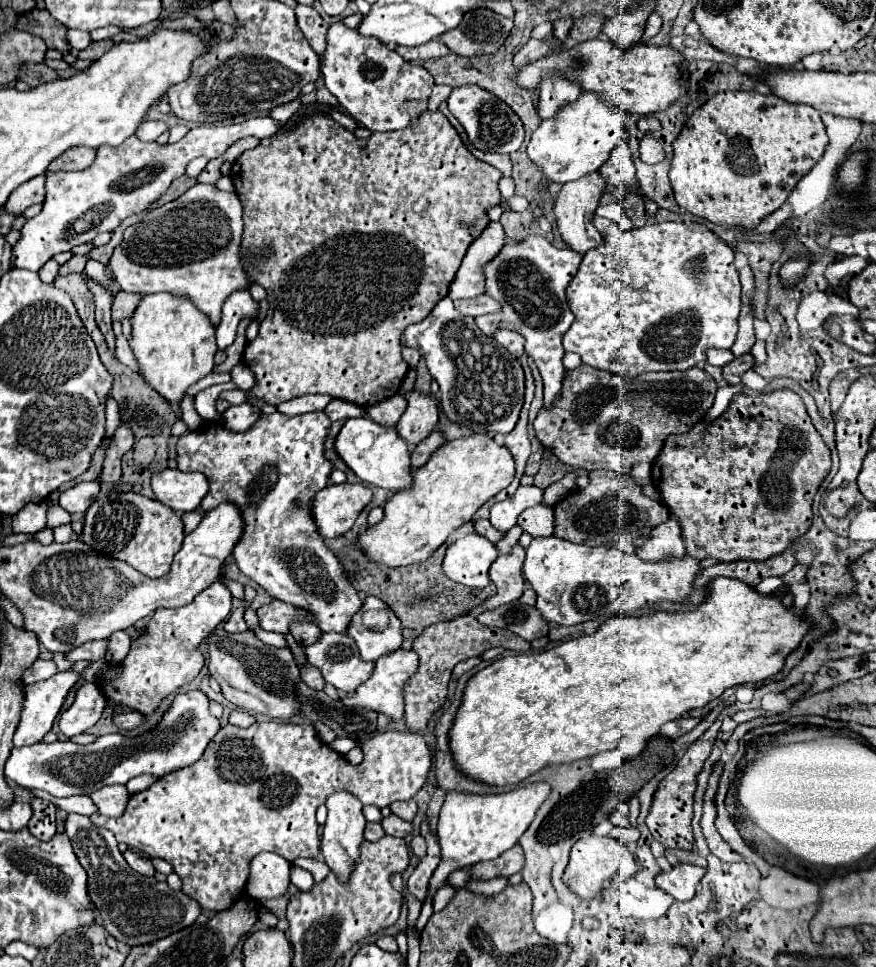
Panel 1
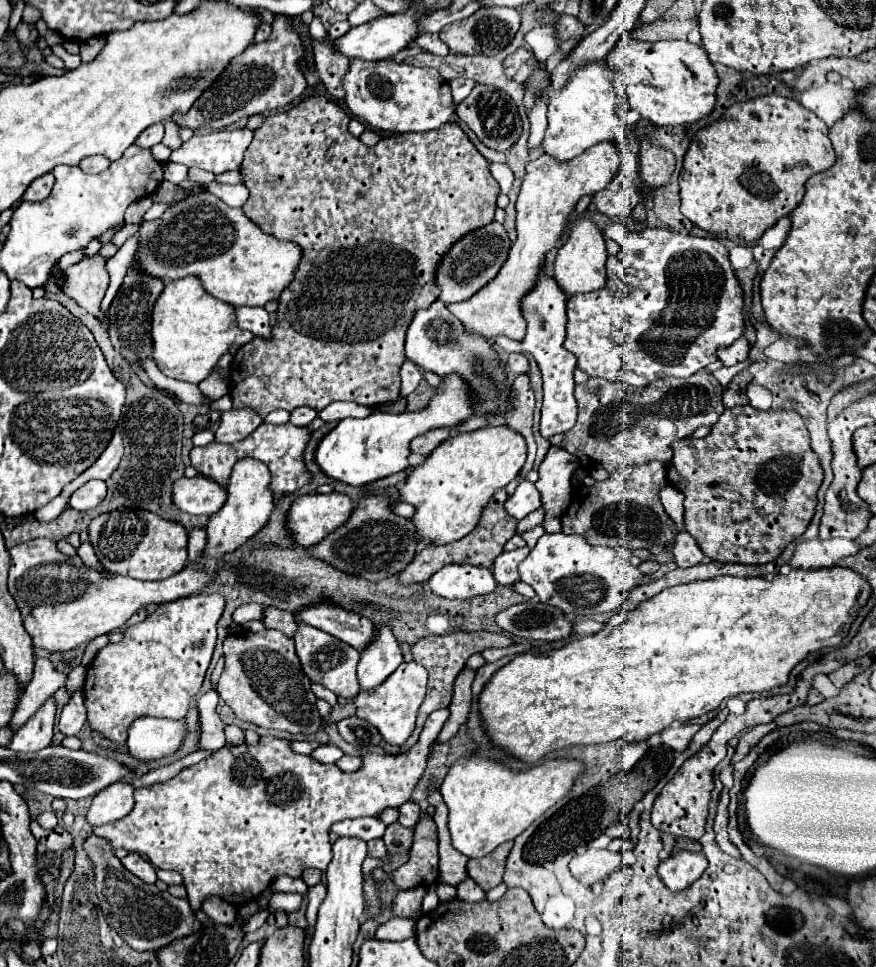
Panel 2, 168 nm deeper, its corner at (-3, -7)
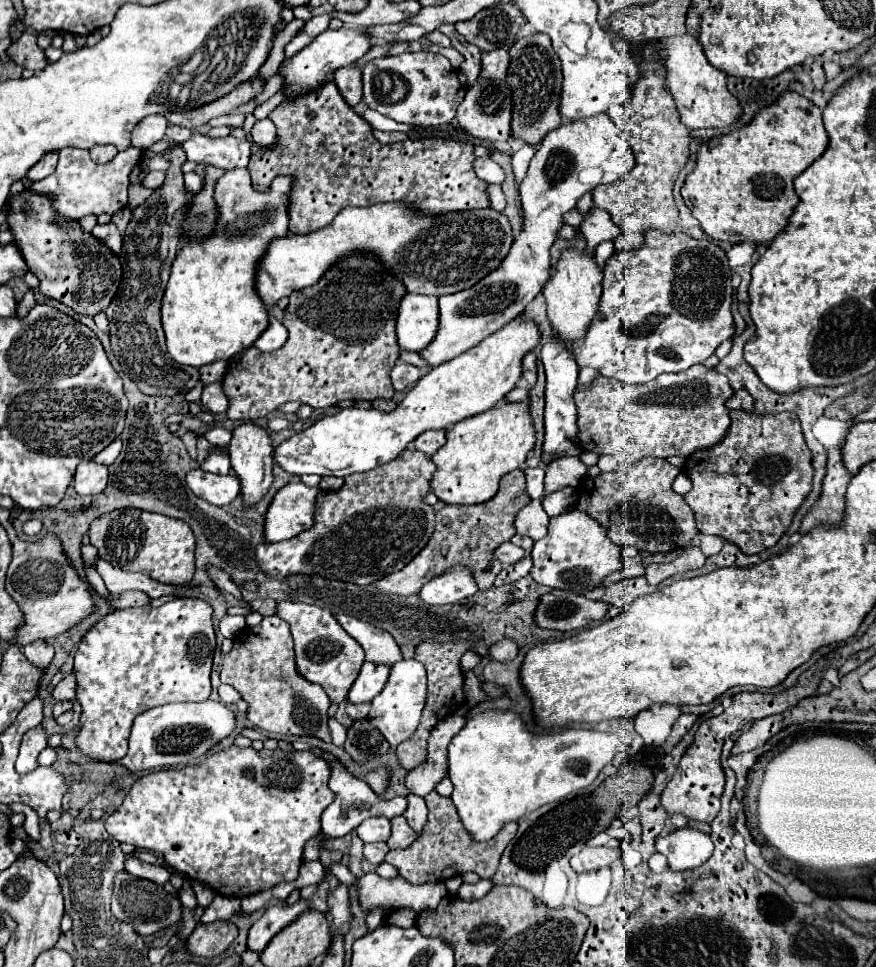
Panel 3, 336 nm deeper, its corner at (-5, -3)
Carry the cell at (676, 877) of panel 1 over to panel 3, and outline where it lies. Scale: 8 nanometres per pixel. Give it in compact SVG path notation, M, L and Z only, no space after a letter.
M684 827L668 833L666 837L658 837L656 849L668 859L668 867L672 871L686 871L706 863L714 851L714 845L708 835Z

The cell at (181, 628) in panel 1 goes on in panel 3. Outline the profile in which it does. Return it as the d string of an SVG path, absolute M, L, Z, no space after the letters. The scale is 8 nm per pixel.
M176 597L158 609L122 609L98 621L82 639L76 651L74 673L78 679L78 703L82 705L76 743L82 753L100 761L118 761L126 755L128 735L136 715L166 703L206 701L210 687L212 653L216 637L212 627L212 605L196 597Z

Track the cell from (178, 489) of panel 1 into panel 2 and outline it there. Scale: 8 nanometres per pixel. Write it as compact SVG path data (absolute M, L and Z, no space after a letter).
M182 477L174 483L174 505L190 515L214 515L226 501L226 487L206 477Z

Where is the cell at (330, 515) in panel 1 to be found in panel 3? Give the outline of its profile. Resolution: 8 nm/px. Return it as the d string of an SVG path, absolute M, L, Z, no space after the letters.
M290 481L282 487L266 515L266 539L272 543L286 541L292 539L292 535L310 529L314 525L316 499L320 493L320 487L308 487L302 481Z

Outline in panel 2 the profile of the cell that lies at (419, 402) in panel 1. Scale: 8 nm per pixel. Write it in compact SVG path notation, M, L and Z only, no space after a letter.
M432 429L420 437L416 437L410 443L412 453L420 453L420 455L430 455L442 441L446 441L450 435L450 429Z

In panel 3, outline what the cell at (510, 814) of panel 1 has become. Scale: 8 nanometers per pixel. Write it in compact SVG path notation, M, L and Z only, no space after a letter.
M486 711L470 719L462 731L450 741L448 747L448 759L450 759L450 771L448 777L454 785L452 801L456 805L458 817L476 843L486 843L498 835L498 831L512 821L518 821L520 817L536 811L538 807L558 801L566 797L572 791L588 787L602 767L612 761L616 751L616 735L600 733L600 731L584 731L584 729L564 729L558 733L530 733L524 731L524 723L518 715L510 711Z

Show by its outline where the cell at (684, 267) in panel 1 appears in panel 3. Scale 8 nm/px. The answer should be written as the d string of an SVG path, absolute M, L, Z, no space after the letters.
M652 229L652 231L646 231L644 233L644 243L640 247L636 247L634 251L624 251L624 253L614 253L608 261L606 261L606 267L604 267L604 291L602 291L602 297L600 297L600 305L598 305L598 311L594 315L594 319L590 321L588 329L586 329L586 335L582 339L576 339L572 343L572 355L576 359L576 363L580 367L592 367L596 369L600 375L604 377L612 377L612 379L618 379L622 383L648 383L652 379L656 379L658 375L662 373L680 373L680 371L686 371L690 369L692 365L696 363L704 363L714 351L716 347L726 341L726 339L732 339L734 333L736 333L736 325L734 325L734 319L732 319L732 313L730 313L730 305L732 305L732 269L728 265L728 257L726 257L726 251L716 245L714 241L706 241L706 239L694 239L686 233L664 233L660 229Z

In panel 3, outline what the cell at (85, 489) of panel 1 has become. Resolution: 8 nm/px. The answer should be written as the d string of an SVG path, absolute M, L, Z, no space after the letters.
M88 461L80 463L80 467L76 469L72 487L78 495L98 495L100 491L104 491L106 483L108 483L108 469L104 465Z

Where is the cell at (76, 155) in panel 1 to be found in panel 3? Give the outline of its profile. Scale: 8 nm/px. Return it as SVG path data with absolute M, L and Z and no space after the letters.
M92 147L90 149L90 155L92 155L92 161L94 163L108 163L110 159L116 157L116 147Z

